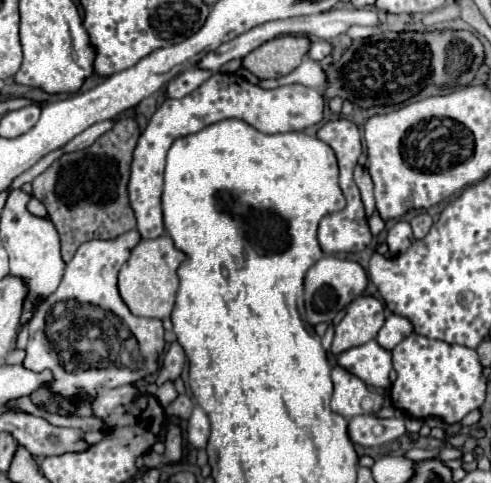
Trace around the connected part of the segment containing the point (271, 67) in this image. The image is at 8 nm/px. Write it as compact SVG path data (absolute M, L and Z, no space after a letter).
M279 36L243 58L243 68L257 78L281 78L293 72L305 54L309 52L311 40L307 36Z

